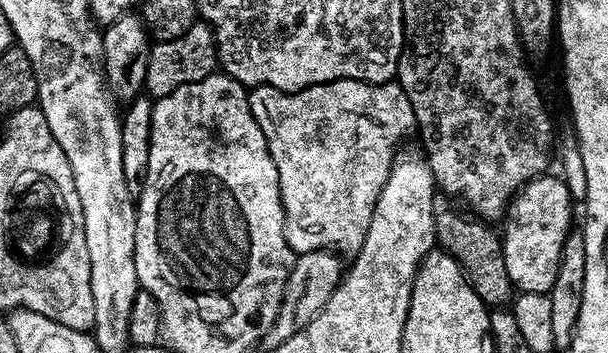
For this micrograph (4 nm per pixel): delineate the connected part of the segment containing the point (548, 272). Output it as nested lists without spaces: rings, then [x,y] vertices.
[[[545,173],[537,179],[532,179],[527,185],[516,192],[516,198],[508,205],[508,210],[502,220],[502,242],[506,257],[506,273],[510,273],[510,281],[517,292],[542,293],[547,295],[554,285],[554,277],[558,277],[558,265],[562,257],[562,245],[568,232],[573,230],[572,204],[573,195],[568,192],[563,178],[555,174]]]

